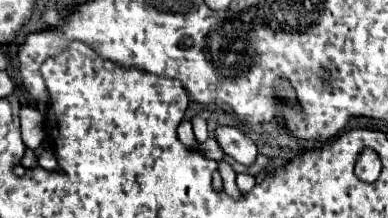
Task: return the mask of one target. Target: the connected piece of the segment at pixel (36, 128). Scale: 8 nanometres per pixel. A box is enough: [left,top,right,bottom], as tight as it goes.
[20,106,44,150]

